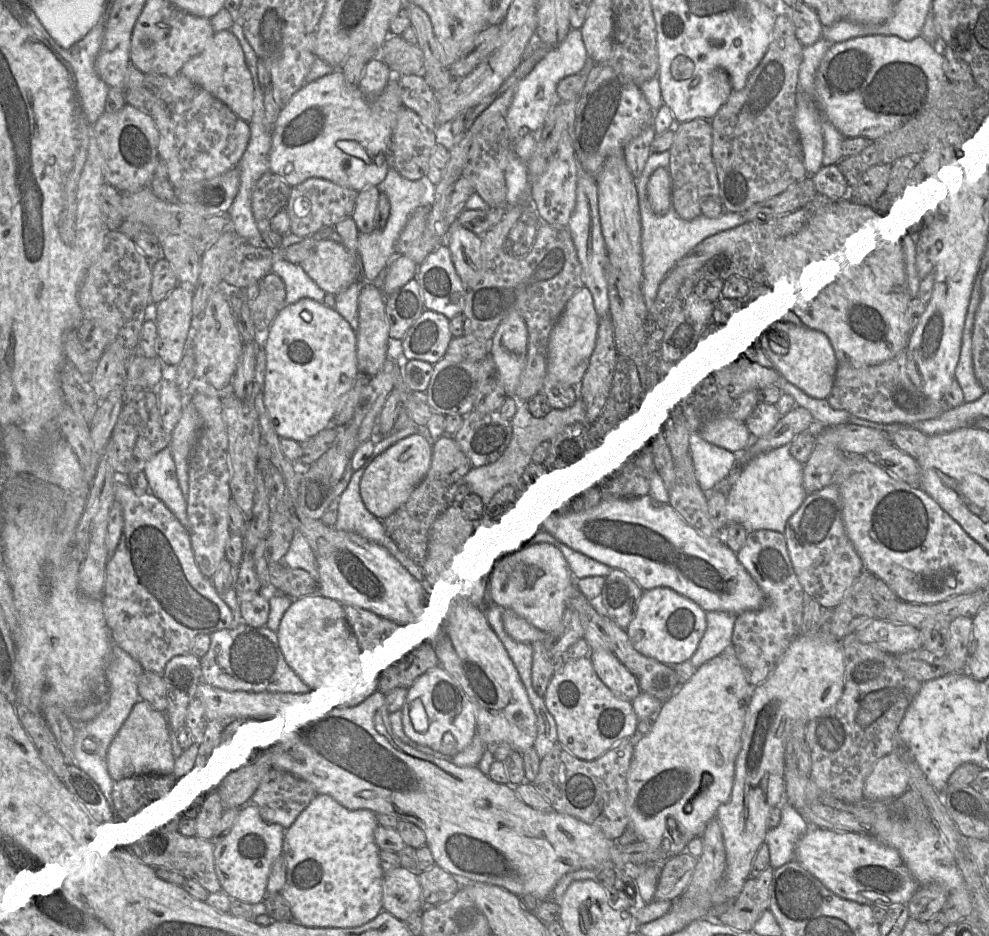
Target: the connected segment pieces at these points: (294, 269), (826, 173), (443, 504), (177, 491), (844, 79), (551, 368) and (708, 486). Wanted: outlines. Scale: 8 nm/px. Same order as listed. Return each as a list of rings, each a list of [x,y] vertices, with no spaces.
[[[287,247],[273,250],[271,272],[278,275],[286,286],[286,304],[294,304],[303,298],[323,302],[326,292],[323,291],[304,271],[299,264],[288,262],[283,255]]]
[[[838,164],[822,166],[817,173],[808,176],[812,176],[818,194],[835,202],[853,201],[853,190]]]
[[[445,436],[433,444],[430,470],[424,480],[411,494],[408,501],[383,521],[386,533],[390,536],[398,527],[412,528],[420,534],[427,534],[432,524],[453,504],[455,493],[464,483],[465,476],[473,468],[470,460],[458,446],[453,437]]]
[[[169,447],[152,457],[143,471],[149,492],[160,499],[188,531],[187,500],[177,479],[176,466]]]
[[[859,36],[843,42],[833,43],[821,60],[815,75],[815,103],[820,113],[824,113],[828,120],[844,137],[866,137],[869,140],[877,140],[890,134],[912,120],[918,119],[925,112],[931,109],[949,84],[945,74],[945,60],[936,52],[934,46],[923,37],[918,37],[912,41],[905,41],[897,36]]]
[[[583,287],[568,301],[551,332],[548,344],[547,373],[570,386],[582,384],[595,348],[598,324],[599,316],[595,310],[592,294],[588,288]]]
[[[692,431],[689,435],[689,452],[695,478],[704,492],[713,491],[738,463],[738,454],[707,442],[699,431]]]

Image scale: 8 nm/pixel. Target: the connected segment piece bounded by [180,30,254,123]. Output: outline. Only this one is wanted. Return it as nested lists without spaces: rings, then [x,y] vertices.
[[[230,30],[214,34],[204,50],[187,61],[180,74],[227,105],[239,118],[250,123],[254,114],[254,85],[244,52]]]

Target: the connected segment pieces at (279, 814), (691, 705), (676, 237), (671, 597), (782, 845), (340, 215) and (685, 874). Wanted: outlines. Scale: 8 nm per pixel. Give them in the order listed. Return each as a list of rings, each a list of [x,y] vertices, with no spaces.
[[[271,764],[264,770],[250,802],[258,807],[264,821],[279,824],[286,830],[308,806],[315,794],[316,792],[310,783],[284,767]]]
[[[726,648],[724,653],[699,666],[689,680],[662,703],[660,713],[647,734],[635,737],[627,774],[626,809],[629,826],[638,840],[658,848],[666,834],[675,830],[687,845],[694,837],[701,836],[706,824],[716,818],[719,806],[726,803],[731,795],[751,688],[733,649]]]
[[[669,151],[651,153],[641,175],[635,179],[642,225],[641,245],[643,281],[641,284],[641,291],[649,314],[660,284],[680,259],[706,238],[736,228],[747,222],[743,214],[731,212],[727,212],[717,219],[708,218],[702,214],[693,220],[684,220],[677,214],[673,206],[664,215],[654,213],[647,198],[647,184],[651,175],[657,168],[668,168],[669,163]]]
[[[668,587],[643,591],[635,617],[626,628],[636,651],[660,663],[677,665],[689,661],[706,630],[706,611]]]
[[[787,801],[779,807],[781,808],[780,822],[776,827],[768,829],[765,838],[765,843],[769,848],[769,864],[773,869],[795,858],[797,842],[810,827]]]
[[[308,178],[292,187],[285,207],[290,219],[290,233],[305,238],[325,227],[334,227],[344,218],[351,217],[358,192],[323,178]]]
[[[686,850],[667,859],[662,864],[654,901],[673,901],[680,897],[692,879],[697,862],[698,858]]]

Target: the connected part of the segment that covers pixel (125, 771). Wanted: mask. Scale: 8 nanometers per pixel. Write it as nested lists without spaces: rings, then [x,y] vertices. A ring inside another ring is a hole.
[[[139,701],[109,748],[109,770],[115,782],[137,777],[160,778],[160,785],[178,785],[177,767],[165,719],[146,701]]]

